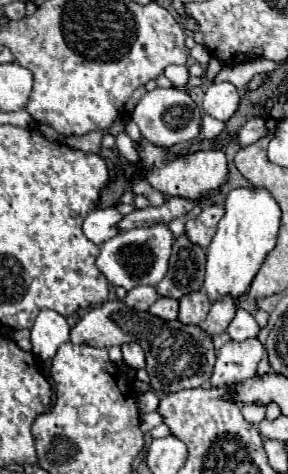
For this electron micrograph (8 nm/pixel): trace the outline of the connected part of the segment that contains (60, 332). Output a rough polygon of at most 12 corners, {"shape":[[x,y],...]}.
{"shape":[[40,310],[32,352],[54,358],[70,340],[70,326],[54,310]]}

